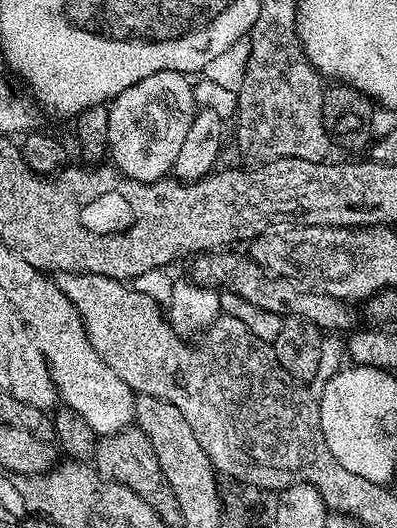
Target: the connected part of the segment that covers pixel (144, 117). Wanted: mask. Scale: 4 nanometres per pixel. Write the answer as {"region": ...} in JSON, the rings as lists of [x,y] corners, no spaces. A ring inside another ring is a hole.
{"region":[[[161,70],[152,76],[144,76],[144,80],[132,84],[132,88],[124,88],[124,92],[120,92],[109,103],[109,157],[122,173],[141,182],[155,182],[157,178],[167,177],[173,171],[176,156],[188,137],[188,128],[192,128],[192,120],[196,113],[194,90],[190,87],[190,81],[187,75],[178,74],[175,70]]]}

